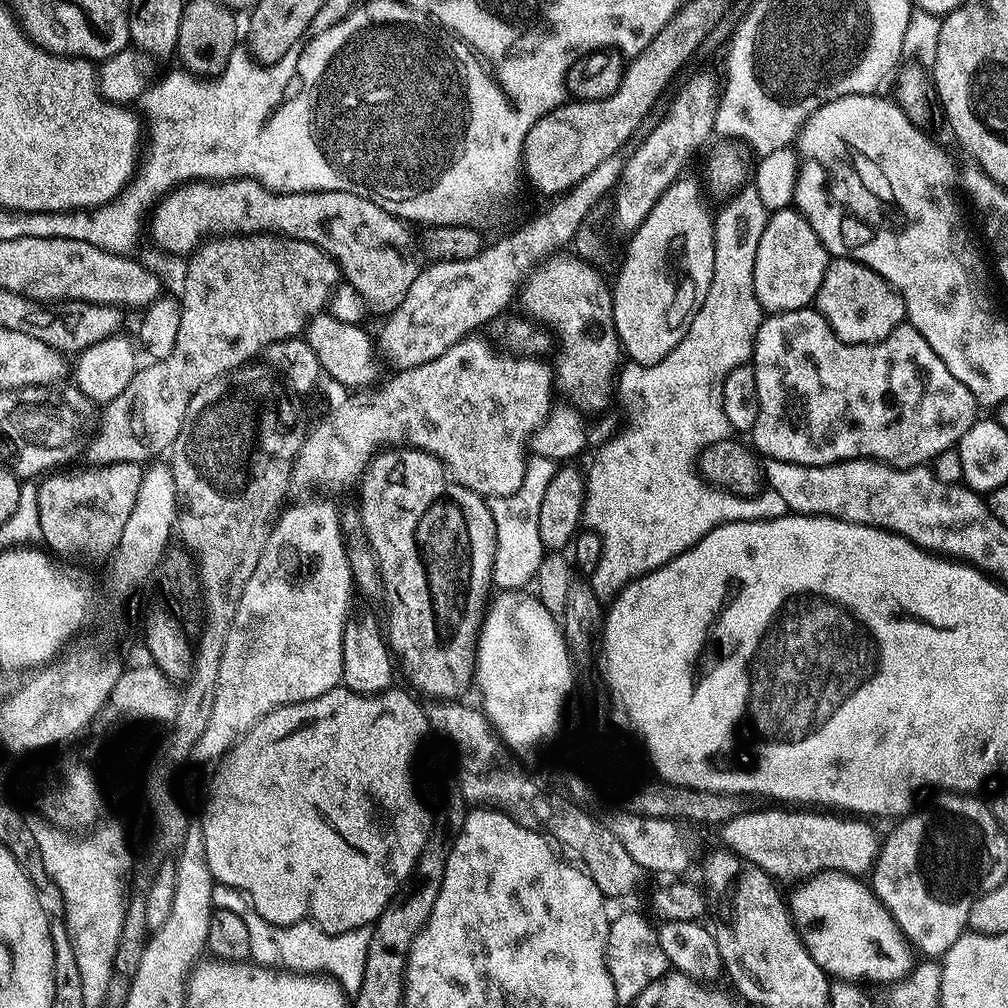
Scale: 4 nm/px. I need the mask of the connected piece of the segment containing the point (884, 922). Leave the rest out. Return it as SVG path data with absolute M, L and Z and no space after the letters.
M818 872L797 883L790 896L792 922L800 933L800 941L806 946L810 958L818 962L820 969L840 982L865 982L891 986L904 979L914 967L914 949L904 931L894 922L886 906L863 879L847 876L844 872Z

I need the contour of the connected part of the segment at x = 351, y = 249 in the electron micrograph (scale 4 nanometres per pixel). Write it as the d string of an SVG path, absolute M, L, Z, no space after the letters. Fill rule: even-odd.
M198 180L191 184L181 184L156 205L150 216L150 232L151 228L157 246L181 258L195 252L202 241L213 234L271 232L305 240L318 246L336 261L341 277L350 286L354 286L354 290L358 290L369 313L393 312L402 302L408 284L414 282L418 271L414 232L412 236L411 230L408 229L411 227L399 216L382 210L382 206L349 192L272 192L269 188L263 188L256 180Z

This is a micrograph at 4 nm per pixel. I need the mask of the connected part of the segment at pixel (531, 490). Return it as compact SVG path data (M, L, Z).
M532 456L524 465L524 477L518 490L509 496L494 496L487 501L487 508L496 527L496 553L492 567L492 582L500 590L524 590L535 581L538 566L545 558L546 549L538 536L538 510L546 486L558 469L557 461Z

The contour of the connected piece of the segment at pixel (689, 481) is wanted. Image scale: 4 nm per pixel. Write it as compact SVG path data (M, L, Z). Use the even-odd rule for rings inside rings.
M753 186L743 187L723 206L725 208L720 213L717 211L714 216L714 278L710 282L710 290L706 290L706 302L702 302L698 314L694 314L694 322L690 322L690 330L686 330L686 338L682 338L682 342L678 342L678 346L674 346L674 350L670 350L670 354L666 354L666 358L662 358L662 362L658 362L654 366L641 366L628 362L621 367L618 373L618 396L619 399L620 396L624 399L624 412L628 415L628 421L625 422L624 429L613 440L606 441L597 450L596 461L589 466L588 472L586 470L587 492L584 495L582 520L591 531L596 532L601 538L601 557L598 558L597 568L590 573L590 583L596 595L604 602L611 601L616 593L622 591L631 580L637 580L640 576L646 576L649 572L656 571L657 568L670 562L678 554L693 548L702 537L710 534L710 530L714 530L718 526L743 520L777 520L789 515L786 501L771 490L764 490L750 497L735 496L733 492L726 492L709 484L698 471L698 461L703 452L714 442L729 439L730 429L726 410L722 410L722 386L725 385L726 374L730 374L730 370L751 361L752 347L756 345L756 335L762 319L762 309L754 294L754 258L758 254L758 238L762 238L762 230L766 230L770 211L762 204L761 199L758 198L758 190Z

